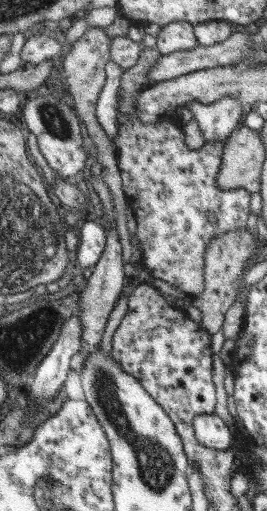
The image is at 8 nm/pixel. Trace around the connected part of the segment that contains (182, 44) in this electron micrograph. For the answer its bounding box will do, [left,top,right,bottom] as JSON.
[157,20,200,55]

